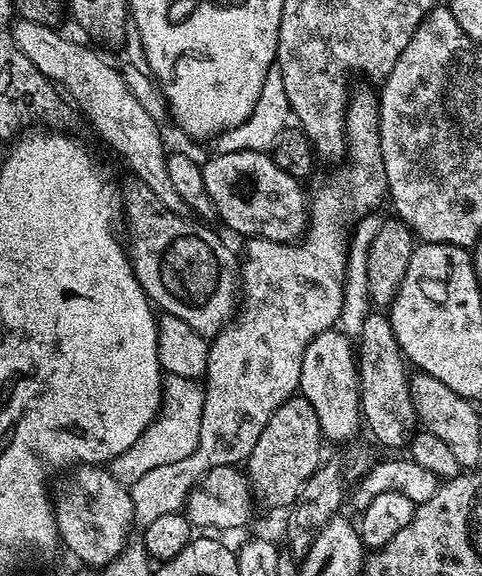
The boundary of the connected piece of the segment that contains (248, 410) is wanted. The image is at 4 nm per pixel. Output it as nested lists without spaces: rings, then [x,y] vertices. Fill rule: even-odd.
[[[355,91],[350,97],[350,106],[346,110],[346,142],[350,165],[345,169],[348,174],[348,222],[336,220],[336,236],[304,234],[297,246],[272,242],[259,236],[245,241],[246,249],[240,252],[240,307],[237,309],[236,319],[210,340],[208,366],[204,377],[206,398],[200,422],[200,442],[196,450],[188,454],[188,458],[180,458],[180,462],[148,470],[144,478],[129,485],[134,519],[139,525],[145,526],[148,522],[153,522],[160,518],[160,514],[182,512],[190,491],[212,468],[233,468],[250,457],[252,446],[256,446],[264,426],[268,426],[268,418],[272,418],[275,410],[289,396],[299,391],[300,370],[306,348],[317,336],[331,331],[339,323],[341,307],[344,306],[348,233],[352,225],[362,217],[378,210],[376,208],[381,206],[382,200],[384,204],[388,196],[378,133],[378,102],[379,97],[373,91]]]

